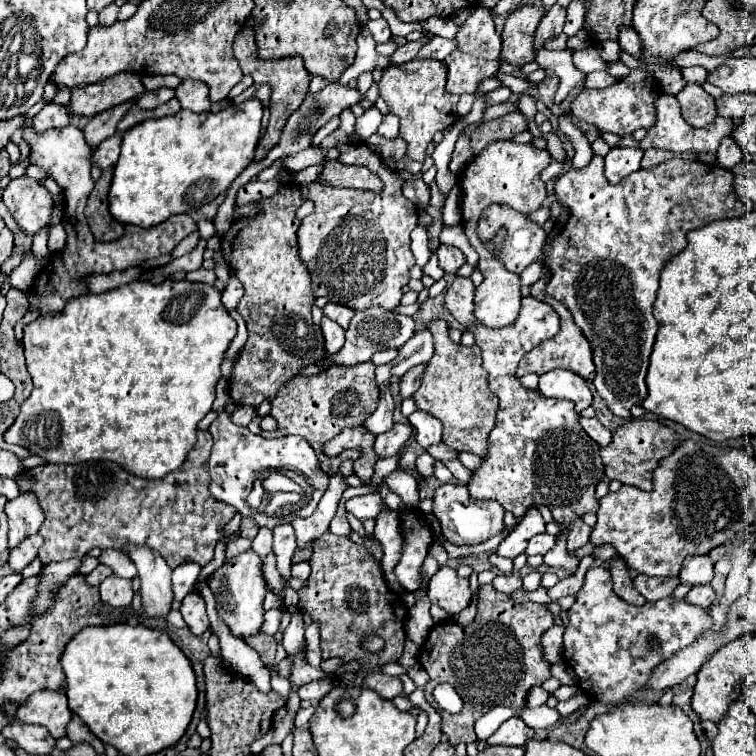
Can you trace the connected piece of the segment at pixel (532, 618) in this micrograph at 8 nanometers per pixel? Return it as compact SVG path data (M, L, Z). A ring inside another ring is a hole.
M485 584L485 586L479 586L479 590L477 590L477 614L469 626L461 626L457 622L439 622L431 628L427 640L419 648L419 662L429 674L429 682L425 684L425 698L439 714L443 714L443 724L453 720L453 742L451 744L459 744L459 742L471 744L475 720L481 718L485 712L489 712L491 706L503 704L503 706L521 710L529 688L551 678L551 664L543 658L543 646L541 646L541 636L551 626L553 626L553 616L547 606L541 606L535 602L515 604L515 600L509 594L501 594L491 584ZM443 682L451 684L457 690L457 694L461 696L463 710L459 714L449 716L435 702L433 688Z

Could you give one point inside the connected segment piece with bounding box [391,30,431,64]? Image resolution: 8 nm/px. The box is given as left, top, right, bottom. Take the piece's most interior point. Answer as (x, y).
(409, 51)

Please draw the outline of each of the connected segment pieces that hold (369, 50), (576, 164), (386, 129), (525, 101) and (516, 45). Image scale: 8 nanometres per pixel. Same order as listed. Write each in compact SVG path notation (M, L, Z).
M367 28L357 36L357 60L353 66L349 66L343 76L339 78L341 84L349 84L353 78L357 78L363 72L371 72L373 68L380 68L384 71L390 64L390 56L381 56L375 52L375 40Z
M561 115L558 123L560 130L568 135L573 143L575 154L572 159L572 167L575 169L586 167L593 157L593 151L587 138L575 127L571 119Z
M387 114L377 132L379 132L379 136L383 136L387 140L399 138L399 118L395 114Z
M521 94L521 98L519 98L519 108L525 112L525 116L527 116L527 122L531 122L533 118L535 118L535 114L537 114L537 108L535 108L535 98L533 96L527 96L527 94Z
M533 4L519 6L515 12L507 16L505 28L501 32L501 40L503 40L501 58L505 62L527 64L535 60L533 34L543 16L545 16L545 10Z

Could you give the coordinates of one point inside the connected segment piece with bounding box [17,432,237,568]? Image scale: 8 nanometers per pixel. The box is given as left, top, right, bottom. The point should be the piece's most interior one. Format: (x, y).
(100, 504)

